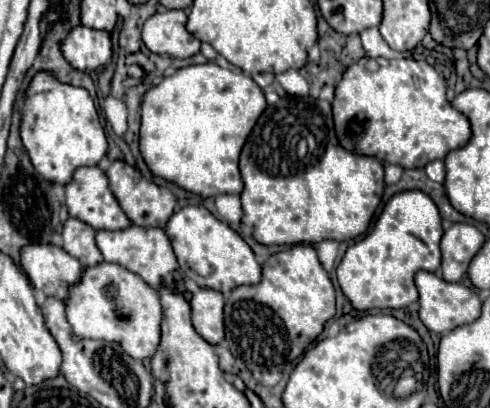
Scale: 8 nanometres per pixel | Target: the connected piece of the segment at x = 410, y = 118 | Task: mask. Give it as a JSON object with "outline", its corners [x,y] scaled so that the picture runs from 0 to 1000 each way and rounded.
{"outline":[[[780,142],[776,167],[763,176],[747,172],[743,157],[710,162],[686,211],[678,270],[686,333],[710,373],[767,382],[788,402],[808,402],[820,412],[865,412],[873,397],[906,387],[918,368],[947,358],[959,338],[955,289],[943,275],[927,270],[910,245],[906,191],[865,152],[853,152],[853,162],[845,157],[841,167],[833,162],[833,152],[788,152]]]}

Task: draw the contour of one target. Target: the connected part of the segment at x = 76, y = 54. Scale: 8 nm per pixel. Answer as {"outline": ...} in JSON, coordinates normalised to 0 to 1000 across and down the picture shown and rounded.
{"outline":[[[159,59],[139,78],[139,88],[122,103],[122,123],[131,142],[167,176],[204,172],[229,142],[224,83],[171,59]]]}

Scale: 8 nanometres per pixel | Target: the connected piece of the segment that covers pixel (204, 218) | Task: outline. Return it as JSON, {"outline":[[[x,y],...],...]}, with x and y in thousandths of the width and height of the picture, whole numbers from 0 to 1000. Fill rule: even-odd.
{"outline":[[[416,505],[367,510],[347,529],[335,564],[351,593],[371,672],[404,701],[441,706],[465,725],[469,711],[490,696],[531,691],[531,647],[522,642],[514,608],[465,549],[437,534]]]}

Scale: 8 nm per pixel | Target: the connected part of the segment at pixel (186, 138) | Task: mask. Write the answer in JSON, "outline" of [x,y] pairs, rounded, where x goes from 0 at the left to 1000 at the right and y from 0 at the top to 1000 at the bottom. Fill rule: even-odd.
{"outline":[[[437,152],[359,172],[310,211],[286,255],[286,373],[302,412],[376,466],[416,485],[490,475],[490,368],[543,265],[531,211],[498,176],[449,167]]]}

